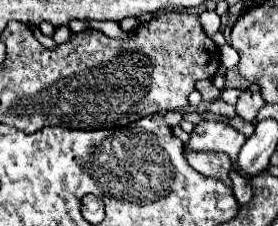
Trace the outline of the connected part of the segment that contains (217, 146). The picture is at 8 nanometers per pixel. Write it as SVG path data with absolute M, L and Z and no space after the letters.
M201 121L185 143L185 151L223 151L235 163L245 139L243 133L221 121Z

